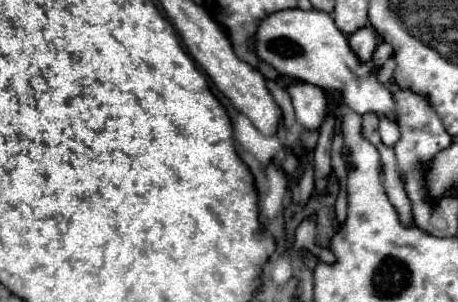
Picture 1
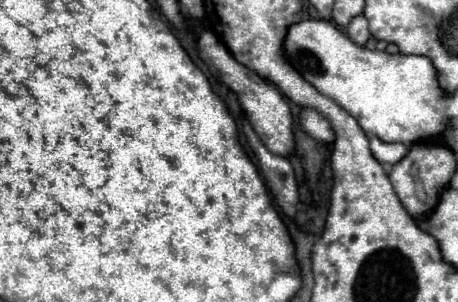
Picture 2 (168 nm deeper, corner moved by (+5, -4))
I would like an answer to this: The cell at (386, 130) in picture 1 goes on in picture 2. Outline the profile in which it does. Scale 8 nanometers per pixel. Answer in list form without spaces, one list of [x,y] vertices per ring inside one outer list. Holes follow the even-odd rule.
[[[376,136],[370,138],[370,150],[380,164],[388,164],[388,166],[396,164],[408,152],[404,144],[384,144],[384,140],[376,140]]]

